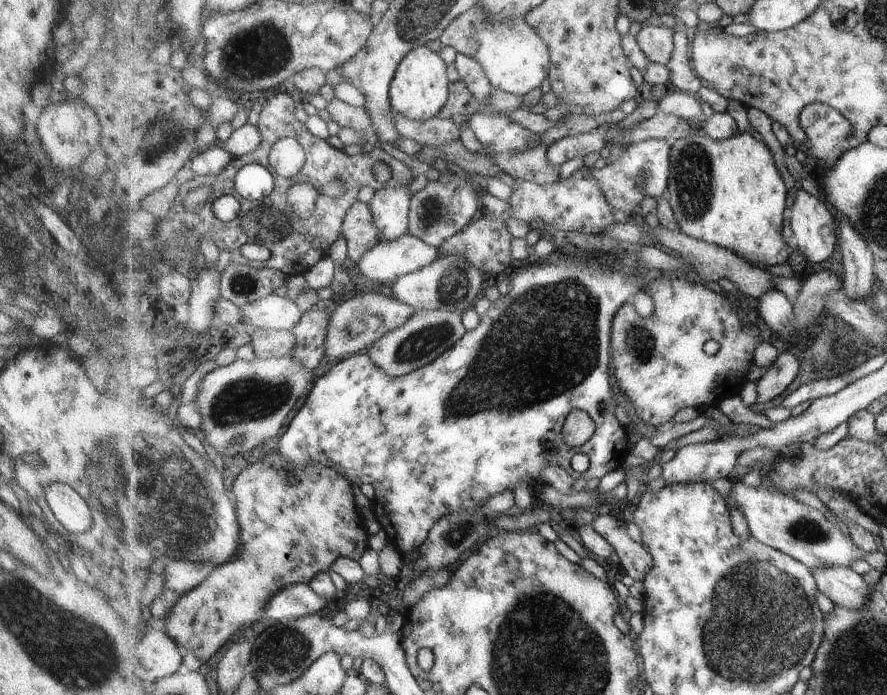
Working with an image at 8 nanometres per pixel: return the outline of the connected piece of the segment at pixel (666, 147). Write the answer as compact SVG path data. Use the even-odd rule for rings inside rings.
M646 139L645 141L629 145L613 163L607 164L600 169L589 168L589 172L591 172L591 176L597 182L597 186L603 186L603 194L607 194L607 203L614 210L621 210L625 214L633 215L639 211L641 200L645 196L652 197L656 202L663 198L668 199L671 175L671 150L672 145L666 139Z

